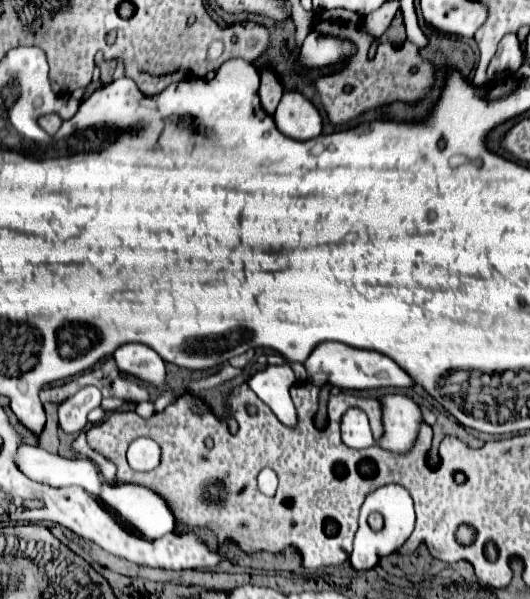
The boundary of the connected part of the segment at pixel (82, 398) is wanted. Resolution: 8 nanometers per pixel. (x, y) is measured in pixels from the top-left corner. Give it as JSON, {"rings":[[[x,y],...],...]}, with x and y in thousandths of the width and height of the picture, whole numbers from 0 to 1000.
{"rings":[[[174,646],[151,649],[143,659],[128,663],[109,679],[109,699],[113,713],[125,723],[147,723],[164,708],[164,693],[181,679],[181,653]]]}

